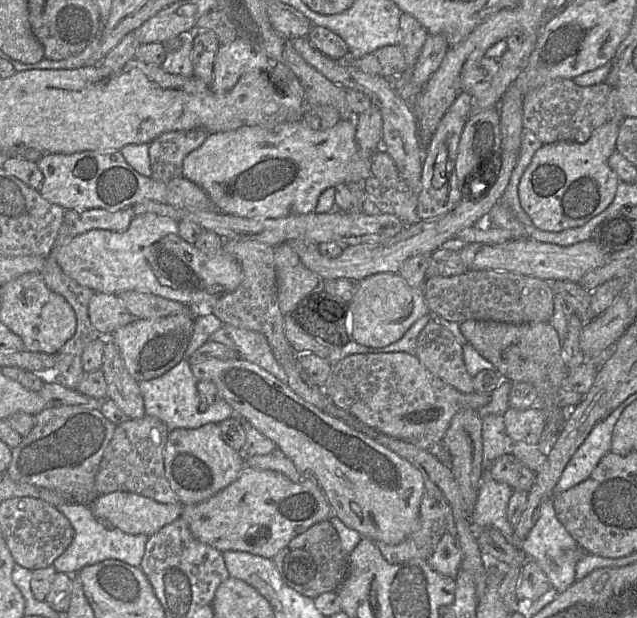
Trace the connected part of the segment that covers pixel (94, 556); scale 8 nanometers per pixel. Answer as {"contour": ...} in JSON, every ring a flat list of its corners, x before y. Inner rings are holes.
{"contour":[[60,504,52,506,69,520,74,529,72,542,53,562,52,566,57,573,74,575,85,566,110,559,119,560,133,567,140,566,149,536,145,534,127,534,116,527,108,530,97,522,90,507,85,504]]}

